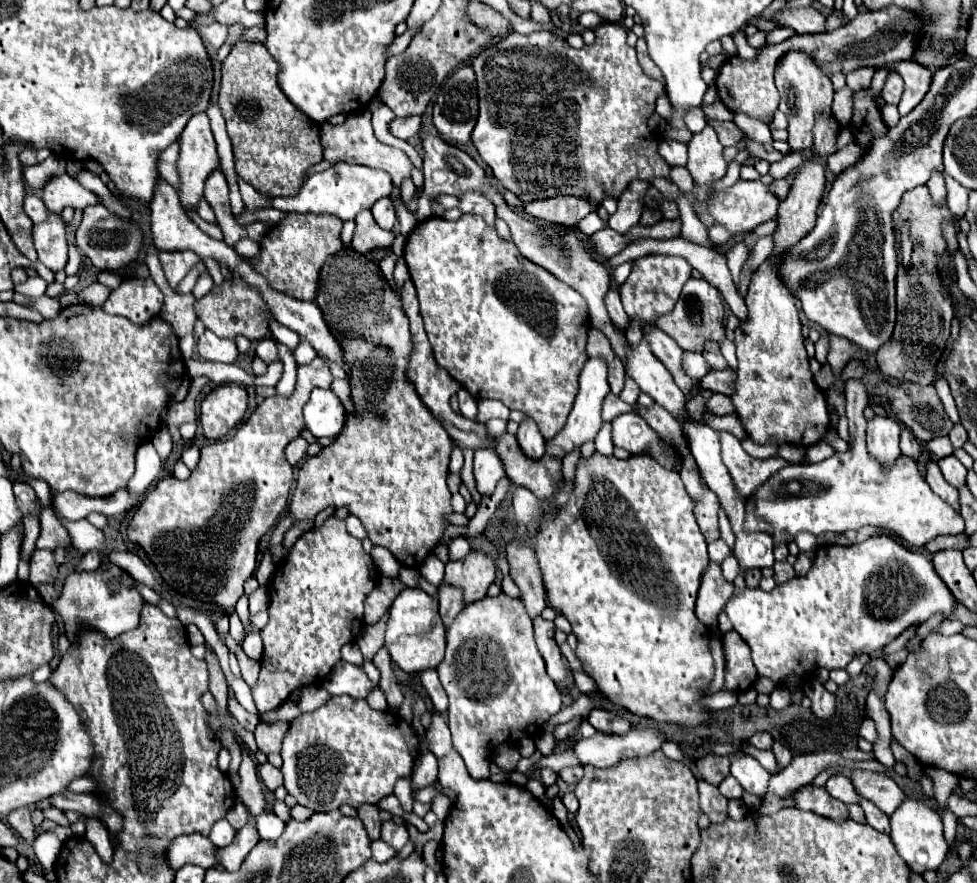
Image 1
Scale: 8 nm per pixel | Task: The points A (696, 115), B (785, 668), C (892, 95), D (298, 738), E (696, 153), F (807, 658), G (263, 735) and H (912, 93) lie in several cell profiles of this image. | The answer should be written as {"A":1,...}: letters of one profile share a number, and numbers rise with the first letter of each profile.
{"A":1,"B":2,"C":3,"D":4,"E":5,"F":2,"G":6,"H":7}

